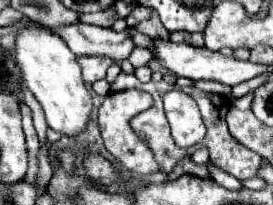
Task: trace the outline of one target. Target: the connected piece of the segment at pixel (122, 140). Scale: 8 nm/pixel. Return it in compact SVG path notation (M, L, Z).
M124 90L124 92L108 92L108 96L104 98L100 110L98 110L98 124L100 124L100 132L104 138L104 146L106 150L130 172L136 174L154 174L154 172L162 172L160 164L154 160L152 150L146 146L146 142L142 138L138 138L134 134L134 130L130 128L130 118L148 110L152 106L152 96L142 92L142 90Z

